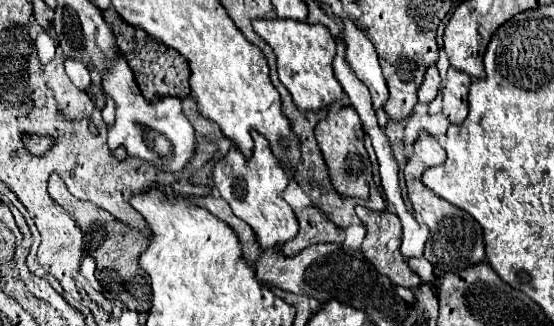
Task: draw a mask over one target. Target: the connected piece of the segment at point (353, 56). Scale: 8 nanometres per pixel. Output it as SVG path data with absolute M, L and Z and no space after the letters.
M341 20L343 22L343 42L347 48L347 64L353 68L355 76L369 88L373 106L381 108L387 102L387 84L381 74L381 66L377 60L377 52L373 44L367 40L367 36L351 22L351 20Z

